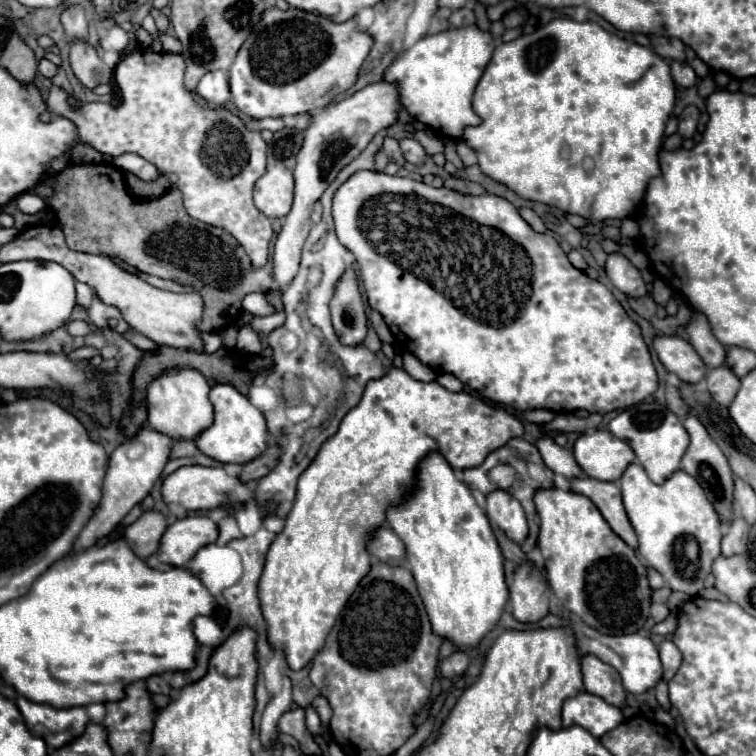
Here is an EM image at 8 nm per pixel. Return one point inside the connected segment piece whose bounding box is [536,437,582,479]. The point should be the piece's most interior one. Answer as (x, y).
(561, 461)

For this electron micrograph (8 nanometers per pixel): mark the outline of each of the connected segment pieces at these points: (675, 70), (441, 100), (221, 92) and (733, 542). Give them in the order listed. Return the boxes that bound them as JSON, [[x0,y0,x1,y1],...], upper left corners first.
[[672,61,696,87],[384,25,496,139],[198,71,230,105],[722,517,750,557]]

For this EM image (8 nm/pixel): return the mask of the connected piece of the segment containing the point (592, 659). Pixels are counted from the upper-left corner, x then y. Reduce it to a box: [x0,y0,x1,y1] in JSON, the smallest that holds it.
[580,655,624,707]

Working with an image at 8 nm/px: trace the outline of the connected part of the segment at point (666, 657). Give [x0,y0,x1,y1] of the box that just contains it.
[658,639,682,681]

